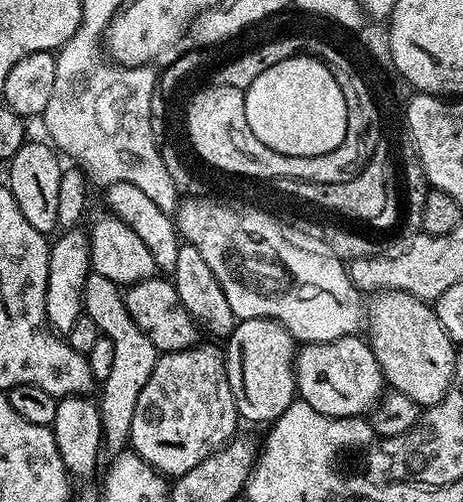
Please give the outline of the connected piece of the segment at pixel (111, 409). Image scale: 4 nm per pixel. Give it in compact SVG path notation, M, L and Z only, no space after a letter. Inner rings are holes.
M89 273L84 278L82 311L94 320L94 325L98 325L103 338L114 341L114 365L110 368L110 377L102 381L104 392L98 396L98 404L103 442L107 450L109 447L112 453L120 453L129 442L130 425L134 421L134 405L138 405L138 393L142 393L142 385L150 381L150 373L156 364L158 352L150 337L146 337L146 333L142 333L138 325L134 325L130 313L126 313L121 284L110 281L110 277Z

